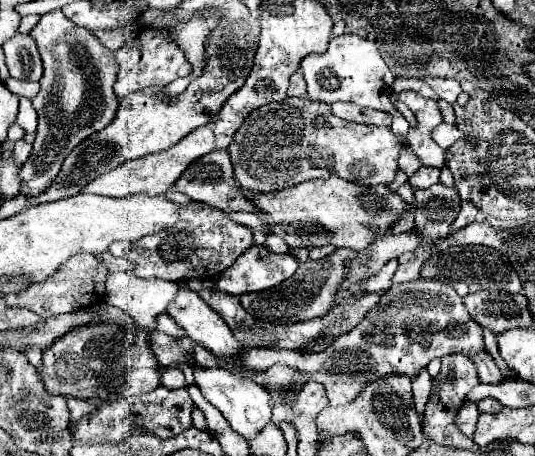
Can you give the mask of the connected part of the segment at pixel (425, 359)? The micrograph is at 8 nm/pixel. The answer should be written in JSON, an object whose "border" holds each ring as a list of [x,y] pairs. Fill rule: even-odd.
{"border":[[[417,279],[407,283],[391,285],[381,301],[375,305],[375,315],[367,315],[355,329],[339,335],[325,351],[321,353],[301,353],[301,351],[273,351],[273,349],[243,349],[239,353],[239,365],[245,371],[257,375],[265,373],[271,365],[289,365],[293,369],[313,373],[313,379],[323,383],[329,395],[331,405],[345,405],[355,399],[355,395],[365,387],[367,381],[375,375],[389,373],[407,373],[415,375],[423,369],[433,357],[443,357],[445,353],[469,355],[477,363],[481,381],[497,381],[501,385],[503,373],[495,361],[483,349],[483,329],[477,321],[471,319],[465,309],[459,293],[433,279]],[[455,343],[455,351],[449,353],[449,345]]]}

